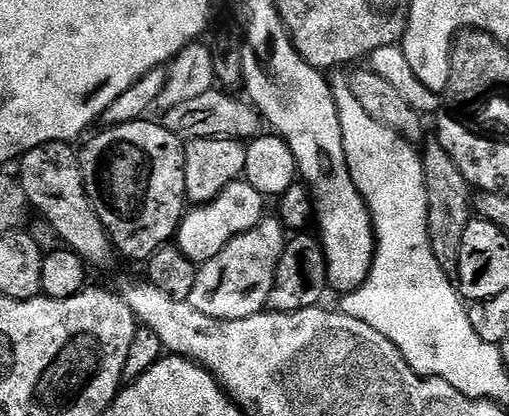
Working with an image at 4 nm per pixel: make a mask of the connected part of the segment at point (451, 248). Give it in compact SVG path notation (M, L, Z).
M436 138L427 140L424 141L425 152L423 148L420 157L427 186L427 202L429 203L427 226L431 238L431 250L435 254L435 262L439 262L442 270L453 278L457 275L459 242L463 238L463 230L467 230L471 219L471 196L469 200L471 189L463 178L463 174L459 174L455 162L451 162L451 154L443 150L443 146Z

